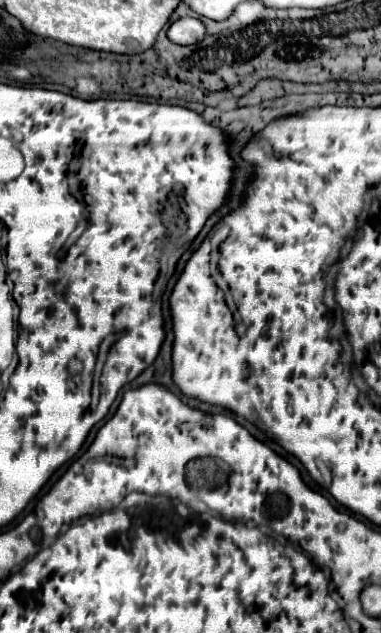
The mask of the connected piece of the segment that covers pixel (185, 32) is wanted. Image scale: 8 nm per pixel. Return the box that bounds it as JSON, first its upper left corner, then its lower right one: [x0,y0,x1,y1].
[168,17,204,45]

